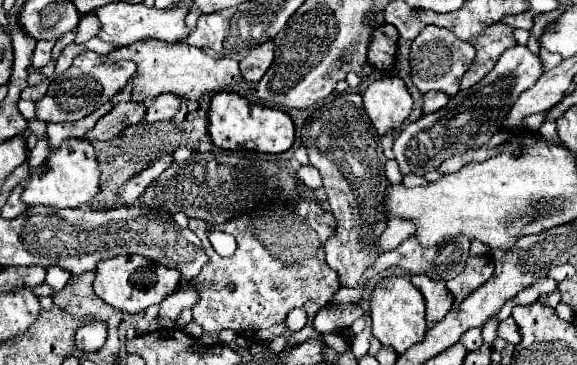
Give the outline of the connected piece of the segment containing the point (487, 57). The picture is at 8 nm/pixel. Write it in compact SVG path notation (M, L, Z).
M498 22L498 24L488 26L486 30L482 30L482 34L472 38L470 44L476 50L476 58L474 58L472 66L468 68L468 72L464 74L464 78L460 82L460 88L470 88L476 82L480 82L494 68L498 56L506 48L514 46L516 40L514 40L512 28L502 24L502 22Z

